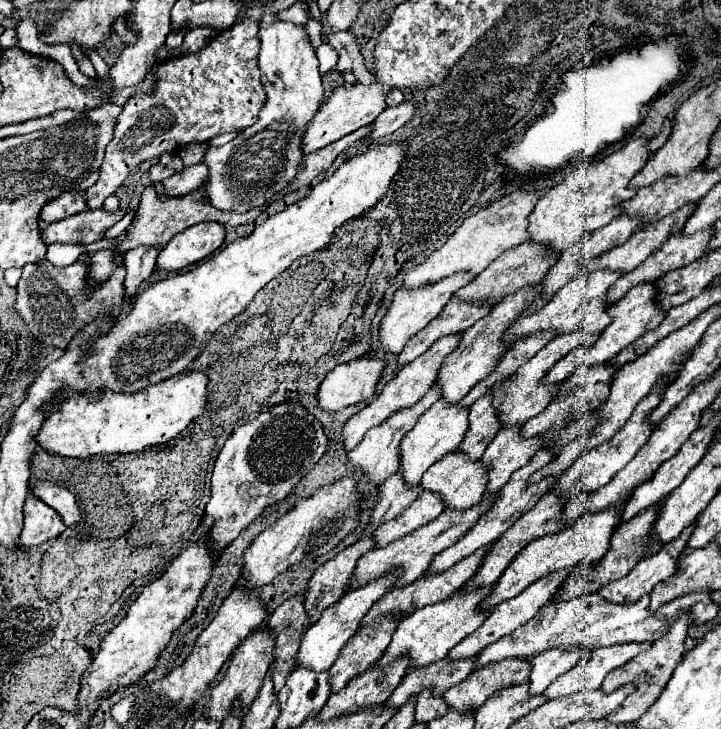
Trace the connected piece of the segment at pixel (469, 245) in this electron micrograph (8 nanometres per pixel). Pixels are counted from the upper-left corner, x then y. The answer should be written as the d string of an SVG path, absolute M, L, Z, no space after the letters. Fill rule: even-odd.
M516 190L510 196L504 196L496 202L492 202L488 208L480 210L478 214L464 220L464 224L448 238L448 242L436 250L424 264L410 270L404 278L404 286L418 288L428 282L438 282L454 272L468 270L472 274L480 274L494 258L498 258L502 252L522 244L524 240L530 240L528 234L528 216L534 210L538 200L536 190Z

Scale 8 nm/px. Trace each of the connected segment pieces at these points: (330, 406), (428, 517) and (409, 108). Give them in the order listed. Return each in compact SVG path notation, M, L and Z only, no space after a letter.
M372 354L354 358L346 364L338 364L332 372L328 372L320 386L320 406L324 410L342 410L350 404L370 400L384 368L386 360Z
M424 490L416 502L412 502L400 516L392 518L392 522L384 522L384 526L378 526L376 530L376 548L386 546L392 540L398 540L416 528L432 522L440 516L444 510L444 502L440 502L438 494L432 494L430 490Z
M404 102L396 108L386 108L384 114L380 114L372 126L370 126L370 136L372 138L382 138L392 132L396 132L404 122L408 122L414 116L414 106L410 102Z

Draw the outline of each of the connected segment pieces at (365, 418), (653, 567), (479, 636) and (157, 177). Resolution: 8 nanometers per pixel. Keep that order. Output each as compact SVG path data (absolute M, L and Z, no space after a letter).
M450 334L450 336L444 336L444 338L438 338L420 358L412 360L408 366L404 366L404 370L400 370L386 386L384 390L380 392L378 398L374 398L364 410L360 410L358 414L354 414L346 426L344 426L344 444L346 444L346 450L352 450L362 438L364 434L372 428L372 426L378 426L380 422L384 422L388 416L392 416L394 412L398 410L404 410L404 408L410 408L414 406L426 392L428 388L436 382L438 378L438 372L440 372L440 366L444 364L444 358L458 346L460 342L460 334Z
M694 522L688 526L688 530L684 530L684 534L680 534L680 538L676 538L676 542L668 542L668 546L662 546L656 554L640 560L628 576L602 586L600 596L614 604L626 604L636 602L644 594L650 594L658 582L664 582L664 578L678 570L678 558L686 548L692 530Z
M572 566L572 568L568 568L568 570L554 570L552 574L548 574L548 576L544 576L544 578L540 578L540 580L536 580L532 586L528 586L524 592L520 592L516 598L510 598L508 602L500 602L500 606L494 606L492 608L492 614L484 620L484 624L476 630L476 632L472 632L470 636L466 636L460 644L456 644L454 646L454 650L450 650L450 654L448 654L448 658L468 658L468 656L474 656L474 654L478 654L480 650L484 650L488 644L492 644L492 642L496 642L496 640L500 640L502 636L508 636L508 634L512 634L516 628L520 628L520 626L524 626L530 618L534 618L534 614L546 604L546 602L550 602L556 594L558 594L558 590L560 590L560 586L564 584L564 580L568 578L568 574L572 574L572 570L576 570L578 566Z
M156 164L156 166L150 168L150 180L152 180L154 184L166 180L166 178L172 176L172 174L174 174L174 170L172 170L172 168L166 168L166 166L162 166L162 164Z

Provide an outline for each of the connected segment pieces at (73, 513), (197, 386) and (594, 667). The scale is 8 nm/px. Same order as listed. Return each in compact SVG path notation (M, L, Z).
M38 482L32 494L38 496L42 502L46 502L50 508L54 508L62 516L66 526L76 526L80 522L82 514L78 510L74 494L68 488L62 488L50 482Z
M186 370L184 374L176 374L176 378L168 378L168 382L158 382L156 386L136 394L118 394L112 390L76 394L46 416L36 434L36 442L48 454L68 458L140 452L150 446L168 444L192 420L202 416L206 406L206 384L208 376L204 372Z
M626 642L610 648L596 648L590 652L590 656L582 656L580 662L568 674L556 678L544 690L544 696L548 700L554 700L568 694L576 694L580 690L596 690L602 686L608 672L624 666L628 660L632 660L636 654L648 648L650 642Z

